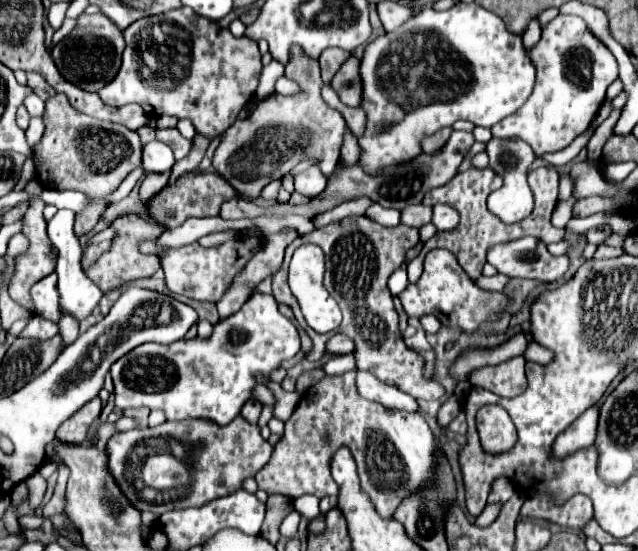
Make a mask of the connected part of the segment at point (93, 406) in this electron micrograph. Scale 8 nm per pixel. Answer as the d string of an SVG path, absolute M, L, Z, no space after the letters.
M94 398L92 402L88 402L84 408L80 408L72 418L68 418L60 428L58 428L58 442L68 442L68 444L82 444L88 436L88 428L92 426L92 422L98 420L102 410L102 402L100 398Z

